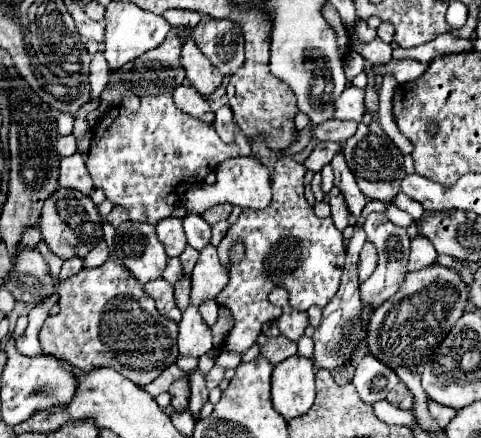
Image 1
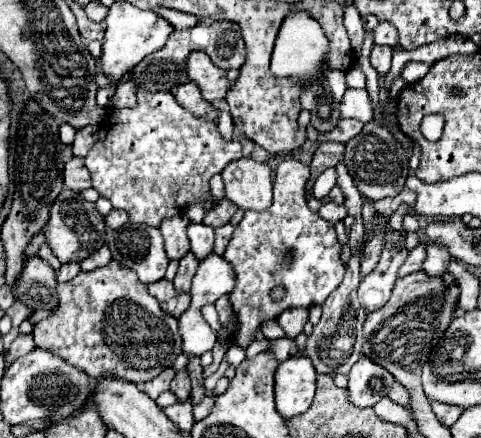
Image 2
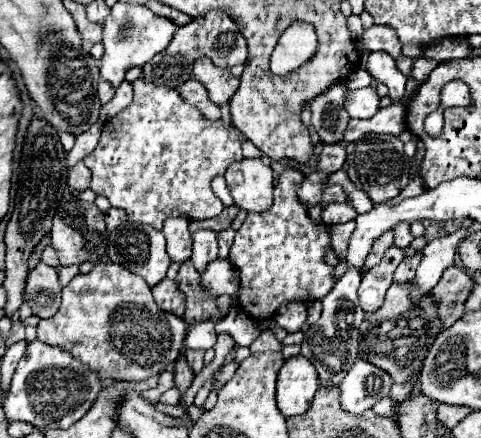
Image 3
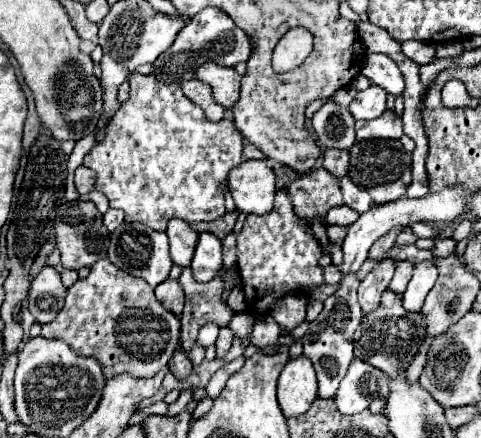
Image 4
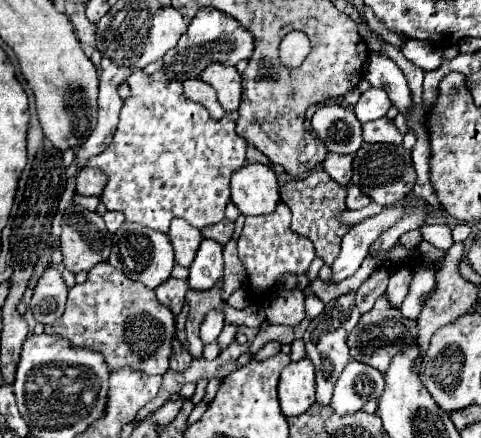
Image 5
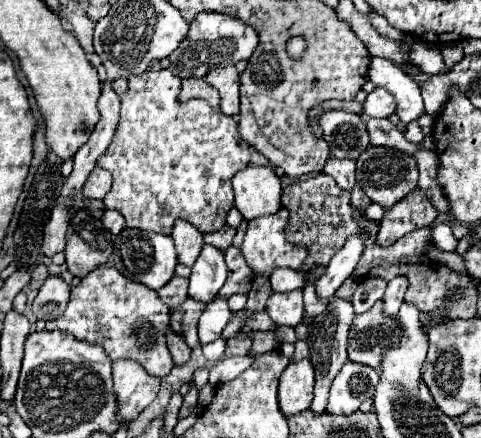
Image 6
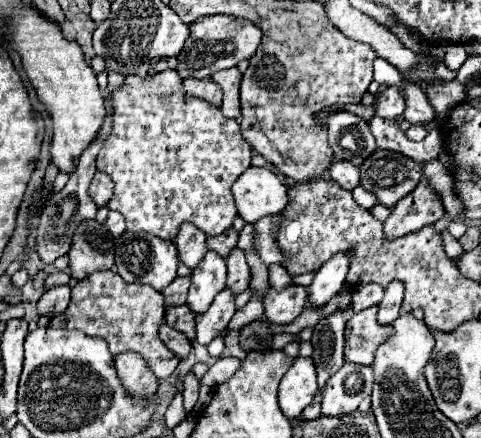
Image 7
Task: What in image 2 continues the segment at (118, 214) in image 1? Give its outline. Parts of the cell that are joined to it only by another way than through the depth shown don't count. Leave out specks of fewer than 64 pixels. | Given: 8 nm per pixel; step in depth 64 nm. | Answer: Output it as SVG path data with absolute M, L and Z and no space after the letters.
M112 208L110 214L106 216L106 226L108 226L108 228L120 228L120 226L126 224L126 222L128 222L128 214L126 214L124 210Z

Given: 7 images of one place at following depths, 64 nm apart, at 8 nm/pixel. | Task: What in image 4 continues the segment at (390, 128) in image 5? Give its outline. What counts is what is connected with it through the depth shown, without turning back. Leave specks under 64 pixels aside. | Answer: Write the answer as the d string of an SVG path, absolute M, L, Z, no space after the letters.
M386 110L376 120L356 120L356 138L400 138L402 118L394 110Z

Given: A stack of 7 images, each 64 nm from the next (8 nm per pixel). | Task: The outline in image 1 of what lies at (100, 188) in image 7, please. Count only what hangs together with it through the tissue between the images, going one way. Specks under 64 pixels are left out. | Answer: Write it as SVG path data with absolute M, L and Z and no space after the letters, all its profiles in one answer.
M72 154L66 158L60 158L60 170L58 170L58 184L66 188L80 190L84 194L90 194L94 184L86 170L84 158L80 154Z

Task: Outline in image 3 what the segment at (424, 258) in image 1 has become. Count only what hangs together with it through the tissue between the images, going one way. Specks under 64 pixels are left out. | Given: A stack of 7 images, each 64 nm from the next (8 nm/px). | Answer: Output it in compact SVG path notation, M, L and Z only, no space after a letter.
M416 252L414 256L408 256L402 260L402 264L396 268L394 272L394 282L406 282L406 280L412 280L412 276L416 274L416 268L422 260L422 252Z

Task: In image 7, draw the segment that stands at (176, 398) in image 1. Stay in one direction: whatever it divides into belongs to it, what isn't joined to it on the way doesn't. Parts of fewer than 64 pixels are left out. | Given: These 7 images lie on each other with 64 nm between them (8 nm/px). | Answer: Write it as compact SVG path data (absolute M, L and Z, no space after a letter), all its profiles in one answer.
M162 324L162 326L160 326L160 338L164 340L164 344L166 344L180 360L184 360L184 358L190 354L190 342L188 342L188 338L186 338L182 332L170 328L168 324Z

